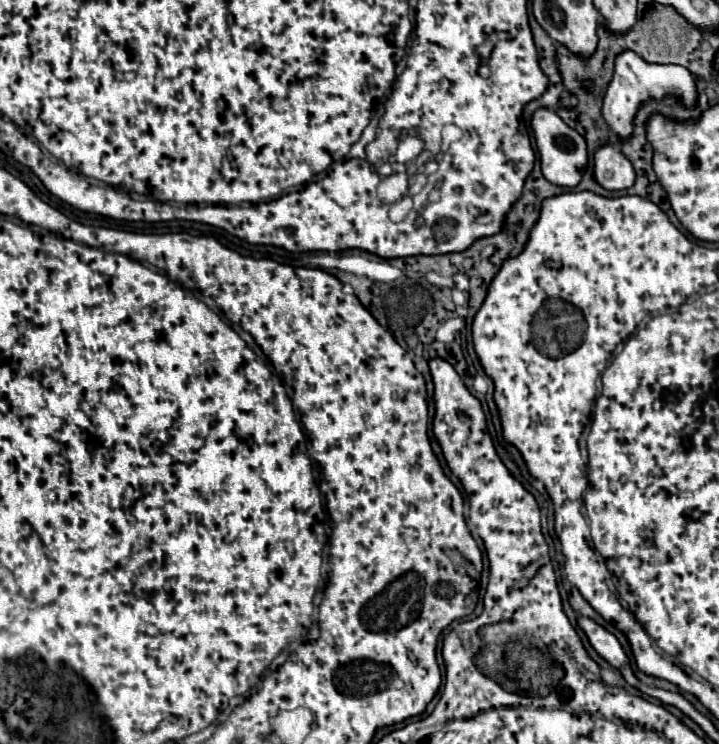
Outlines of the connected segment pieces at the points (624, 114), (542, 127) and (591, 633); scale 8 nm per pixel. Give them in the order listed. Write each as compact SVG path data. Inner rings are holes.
M626 50L616 58L616 70L614 78L606 90L604 96L604 120L612 134L616 134L620 140L630 140L634 132L634 118L638 114L638 108L648 100L664 100L666 96L676 98L686 108L696 108L698 104L698 86L694 74L678 64L650 64L642 60L638 54Z
M538 108L532 116L532 130L536 138L536 146L540 152L540 162L542 162L542 174L548 182L564 188L574 188L582 180L584 168L588 166L588 150L586 150L586 140L580 136L576 130L572 130L564 120L548 110L548 108Z
M584 616L578 618L578 626L586 632L586 636L588 636L590 644L594 646L594 650L596 650L606 662L610 662L616 670L620 670L620 674L624 676L624 680L626 680L630 686L636 686L638 680L636 680L636 676L634 676L634 672L632 672L632 668L630 668L630 660L628 660L622 644L618 642L618 638L616 638L612 632L608 632L606 628L602 628L600 624L596 624L594 620L584 618Z

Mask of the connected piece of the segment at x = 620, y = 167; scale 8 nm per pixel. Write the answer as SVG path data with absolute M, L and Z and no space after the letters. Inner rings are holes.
M604 146L594 156L594 176L598 184L610 192L626 190L634 184L634 168L616 146Z

